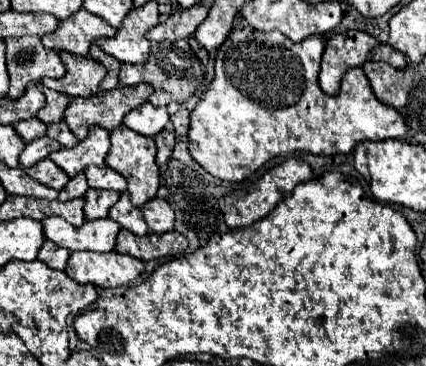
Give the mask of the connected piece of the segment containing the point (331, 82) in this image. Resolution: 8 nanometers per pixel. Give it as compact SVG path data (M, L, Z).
M347 31L347 33L339 33L339 35L333 35L327 39L325 51L323 51L323 61L321 61L321 71L319 71L319 87L327 95L335 95L339 91L343 73L351 67L361 67L367 61L385 61L385 63L393 65L395 69L405 69L405 65L407 65L403 53L399 53L391 45L383 45L375 37L371 37L369 33L363 33L363 31Z

